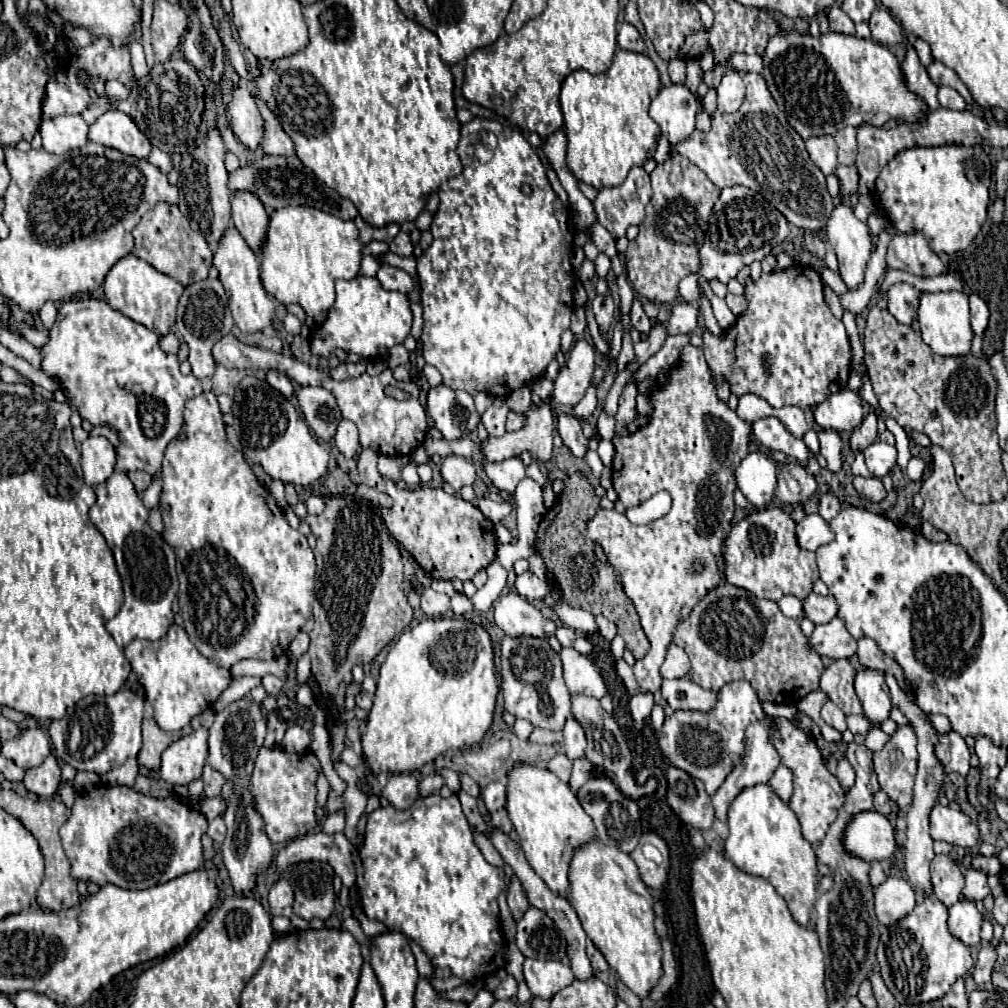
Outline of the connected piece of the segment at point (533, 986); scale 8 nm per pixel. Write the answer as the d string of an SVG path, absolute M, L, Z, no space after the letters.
M525 959L523 963L525 981L535 997L551 999L557 991L573 983L573 971L561 961L537 961Z

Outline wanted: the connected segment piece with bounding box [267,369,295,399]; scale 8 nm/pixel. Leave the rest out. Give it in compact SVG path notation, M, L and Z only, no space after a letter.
M267 371L267 383L273 387L273 389L277 389L277 391L281 391L287 399L291 399L293 397L293 383L291 383L291 379L285 375L285 373L279 373L279 371Z

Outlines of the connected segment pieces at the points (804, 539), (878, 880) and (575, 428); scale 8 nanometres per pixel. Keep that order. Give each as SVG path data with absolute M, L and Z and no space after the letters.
M817 513L805 515L805 519L801 519L797 523L795 535L797 535L799 547L807 549L807 551L817 551L817 547L833 541L831 527Z
M875 861L875 863L873 863L869 877L871 877L871 885L873 885L873 887L881 885L881 883L887 879L887 875L885 875L885 871L883 871L883 865L881 865L879 861Z
M559 415L557 417L557 431L563 443L571 449L575 457L583 457L587 451L587 437L581 431L581 421L575 415Z

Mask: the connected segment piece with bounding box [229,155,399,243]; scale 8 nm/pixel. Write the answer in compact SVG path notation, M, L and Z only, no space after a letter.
M263 155L261 159L255 159L251 165L229 173L229 189L231 191L239 191L239 189L253 191L261 199L261 203L265 207L269 207L269 209L287 207L287 205L309 205L309 207L317 207L317 209L323 209L323 211L331 211L333 215L337 215L337 211L343 211L343 217L351 219L355 223L355 227L359 229L359 239L363 243L369 243L369 241L391 243L395 239L395 235L399 233L399 225L395 225L395 223L391 223L387 227L381 227L381 229L367 225L349 199L341 199L341 197L339 199L337 197L329 197L327 201L325 201L325 197L321 199L321 195L339 195L339 193L329 189L321 179L317 179L313 175L313 171L309 171L299 161L297 155L281 155L281 157Z

